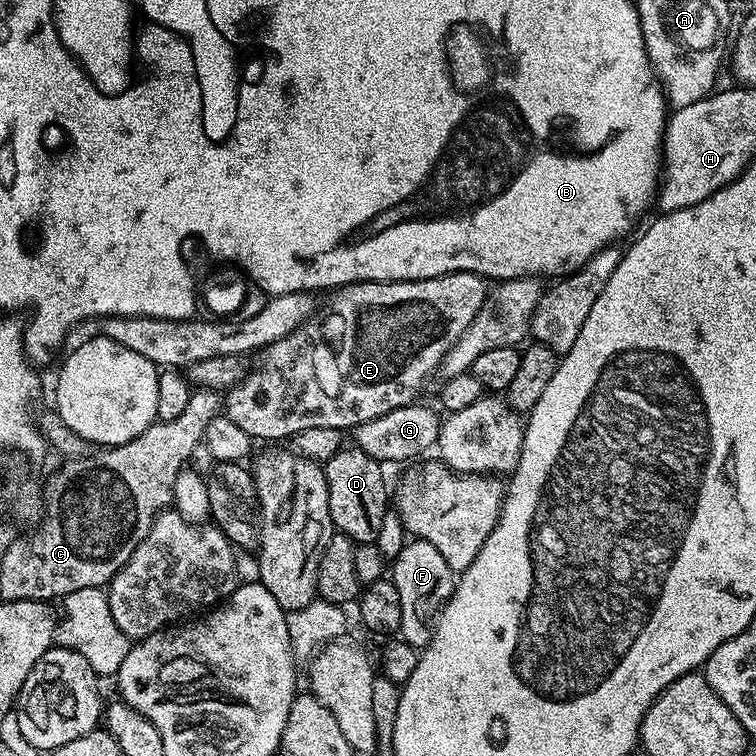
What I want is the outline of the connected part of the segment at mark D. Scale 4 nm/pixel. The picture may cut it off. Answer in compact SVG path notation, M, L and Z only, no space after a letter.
M357 446L341 447L323 465L330 494L330 518L333 529L344 533L356 544L374 544L382 518L390 510L390 484L384 481L382 464Z

